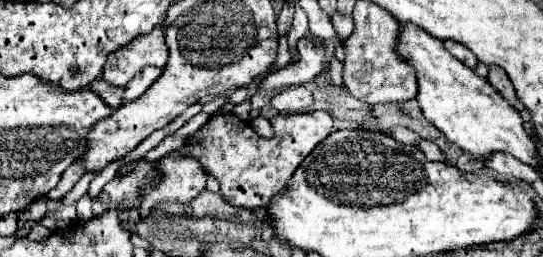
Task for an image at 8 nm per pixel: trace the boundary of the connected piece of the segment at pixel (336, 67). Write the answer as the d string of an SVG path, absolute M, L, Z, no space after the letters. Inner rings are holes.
M334 57L328 59L328 73L330 73L334 85L344 87L344 85L342 85L342 63L340 63L338 59L334 59Z

